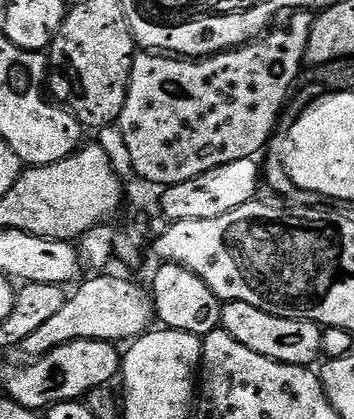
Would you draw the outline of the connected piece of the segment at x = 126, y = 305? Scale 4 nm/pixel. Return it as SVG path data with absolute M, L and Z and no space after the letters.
M108 274L93 275L96 276L93 280L85 279L79 285L81 288L65 299L62 310L58 310L54 318L38 326L38 330L34 330L34 334L24 340L22 352L28 358L44 356L50 350L75 340L131 342L153 327L154 309L149 289L132 280L123 280L120 276L104 275Z

